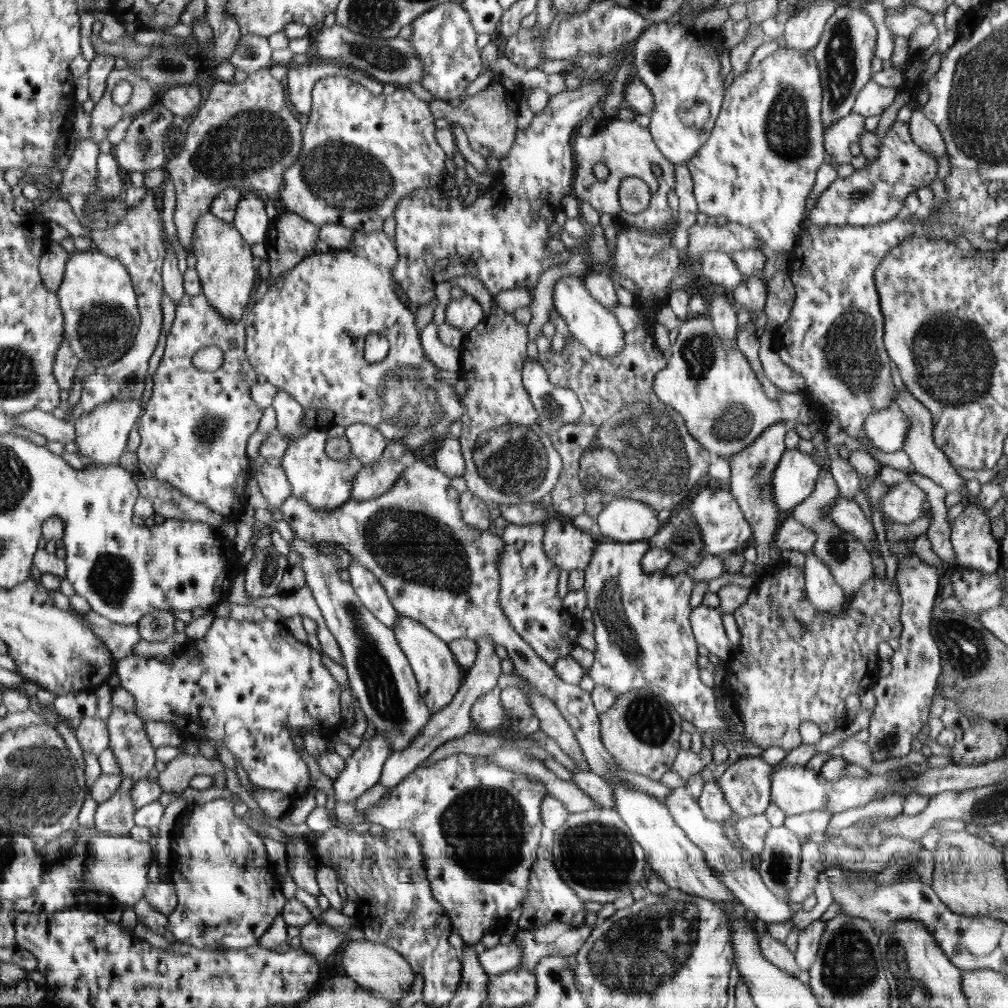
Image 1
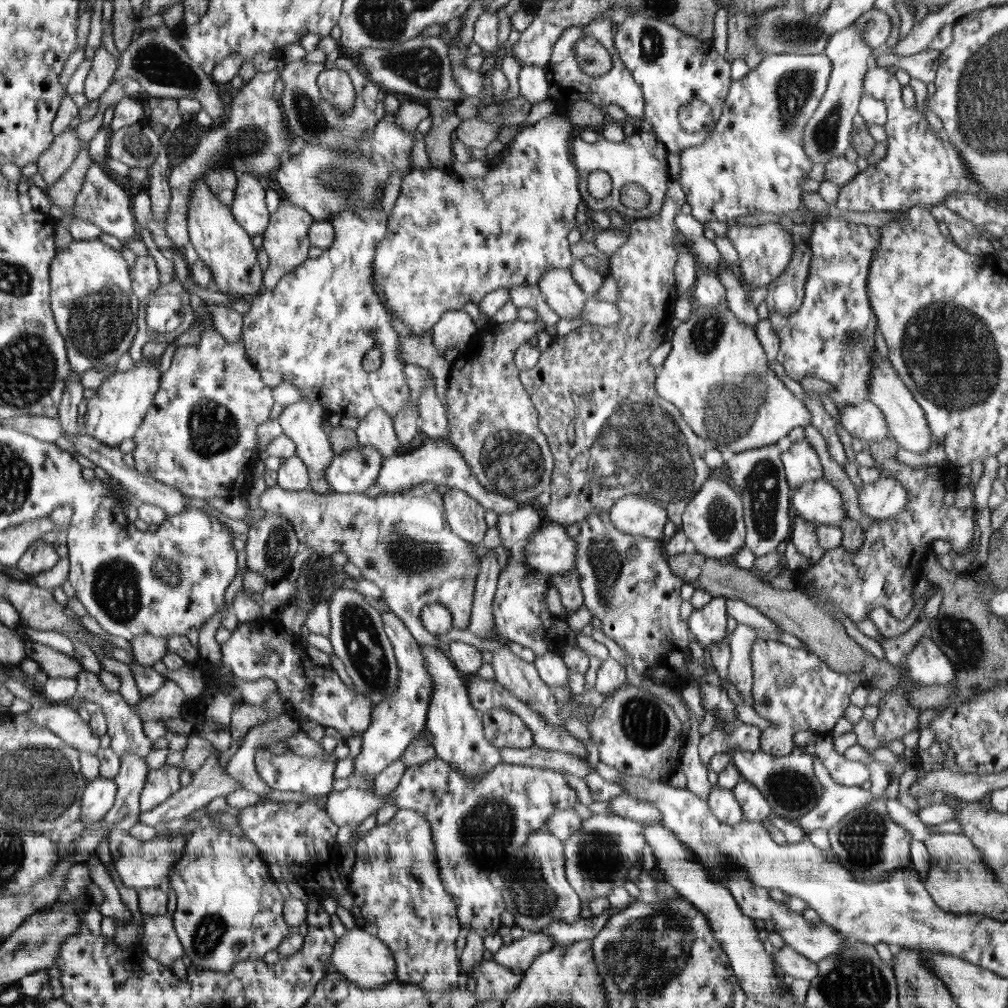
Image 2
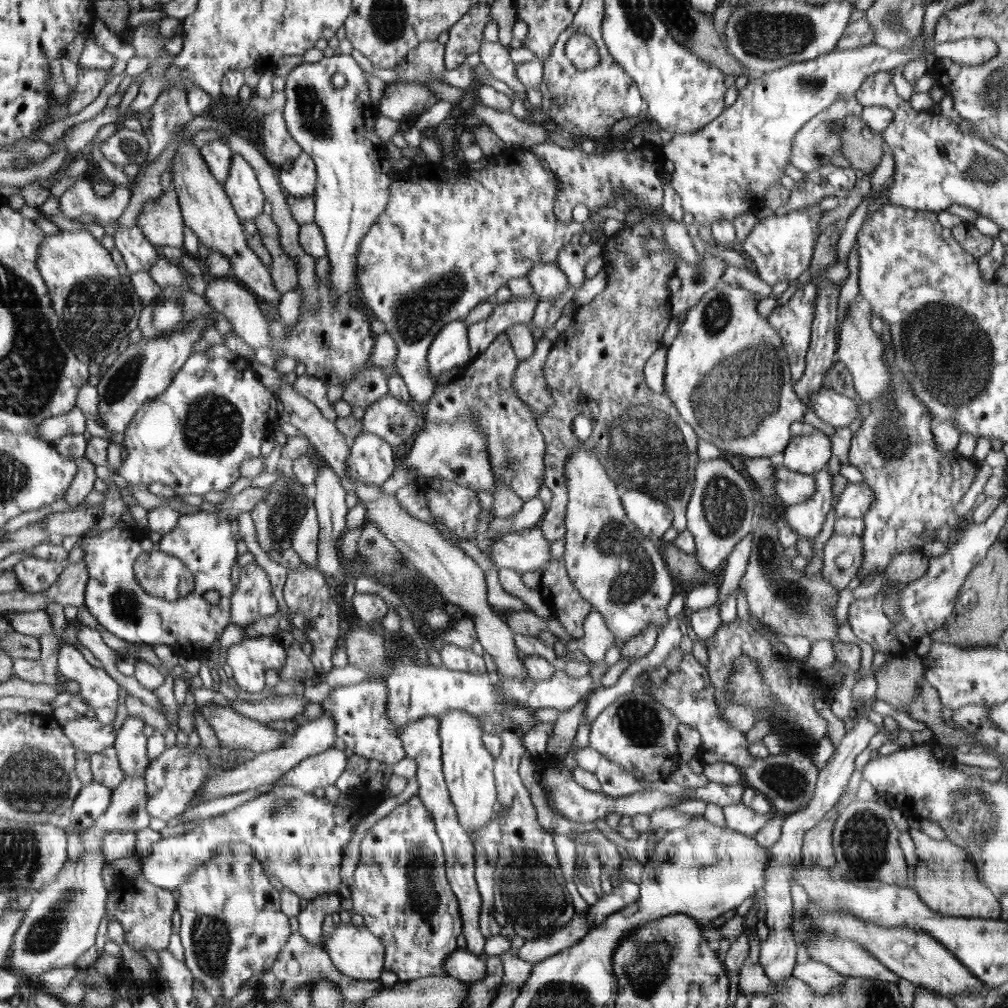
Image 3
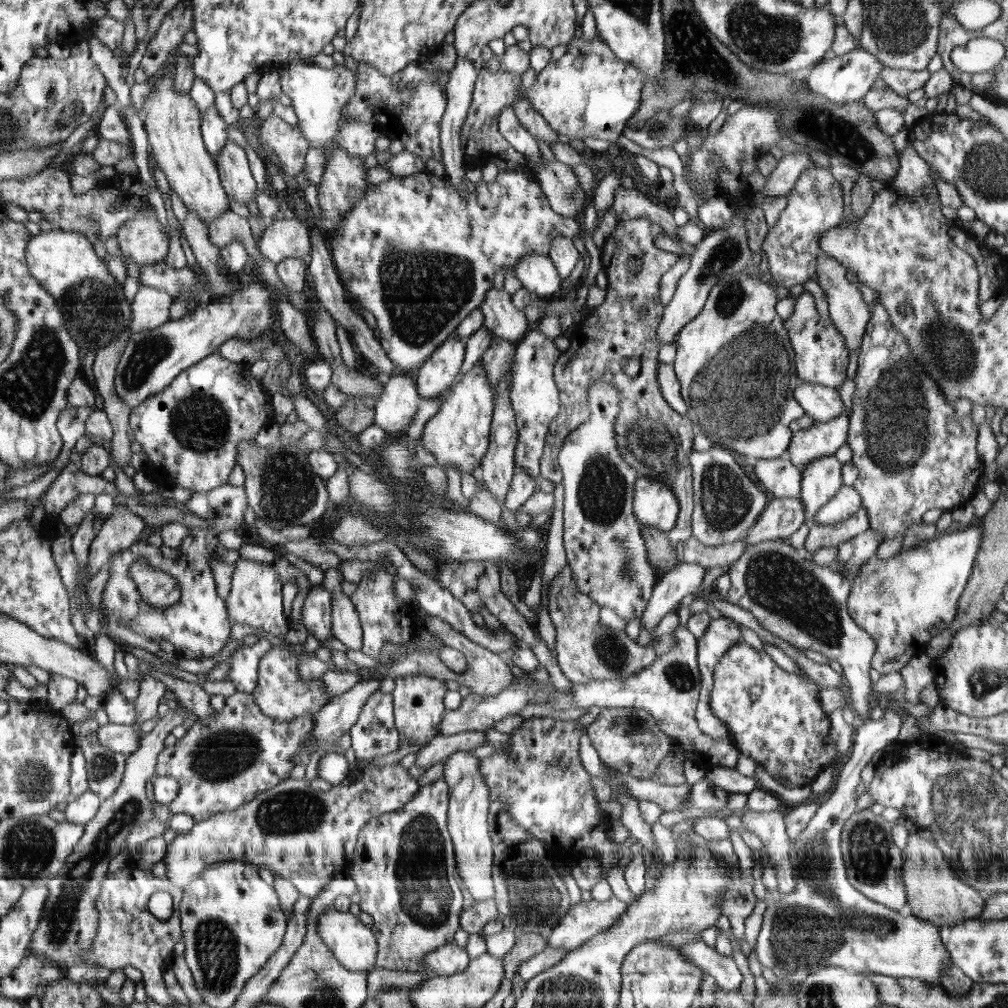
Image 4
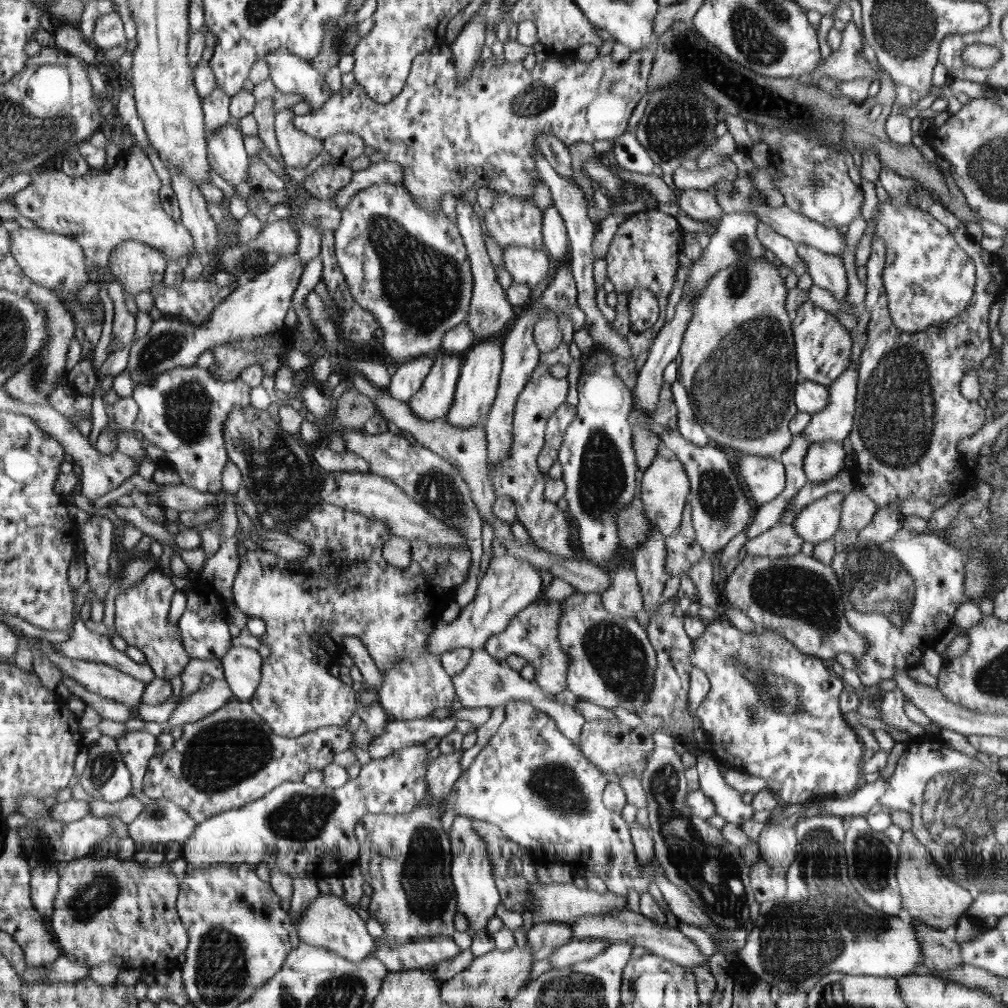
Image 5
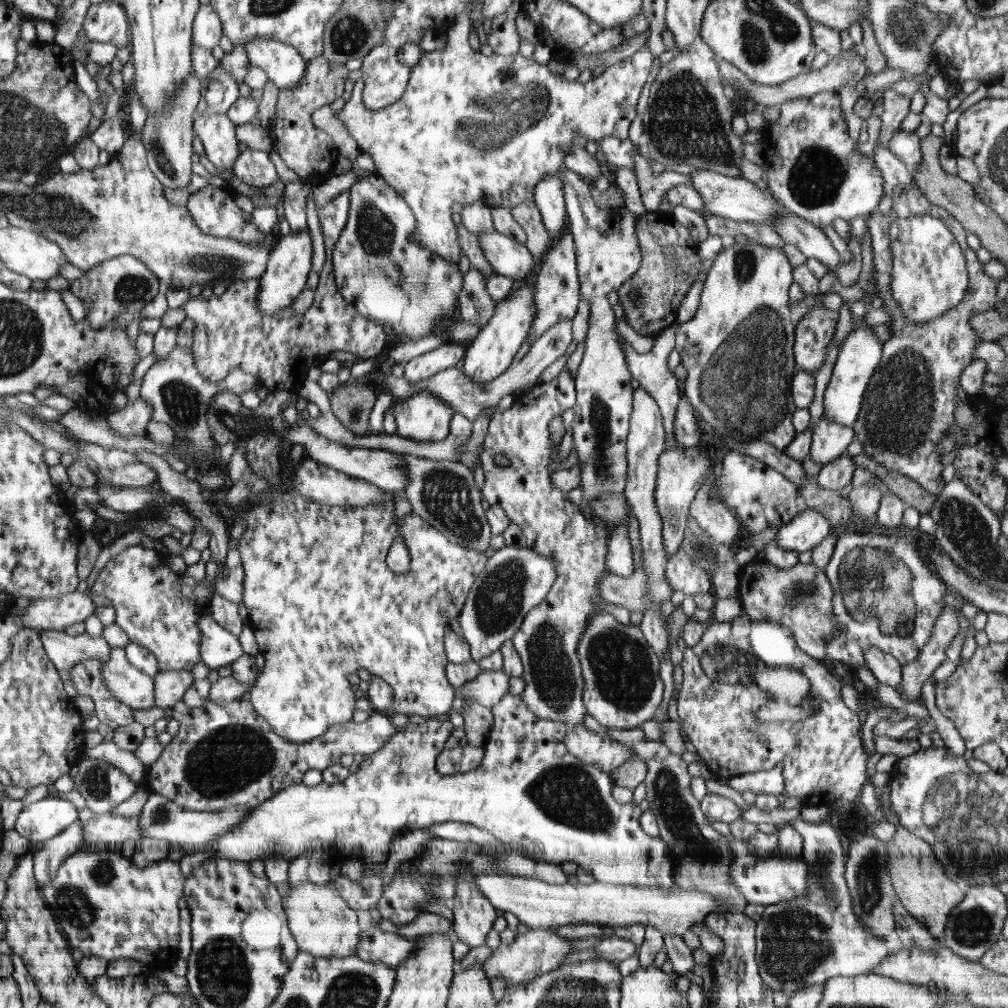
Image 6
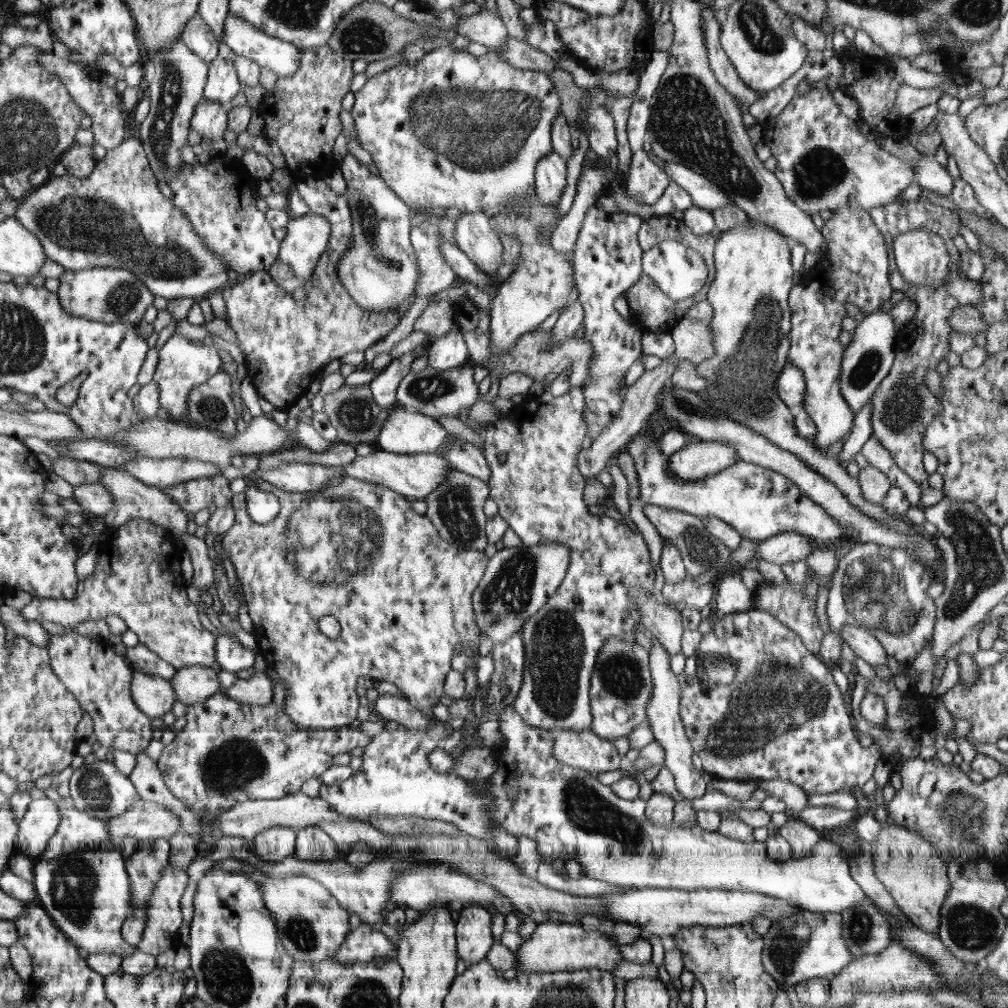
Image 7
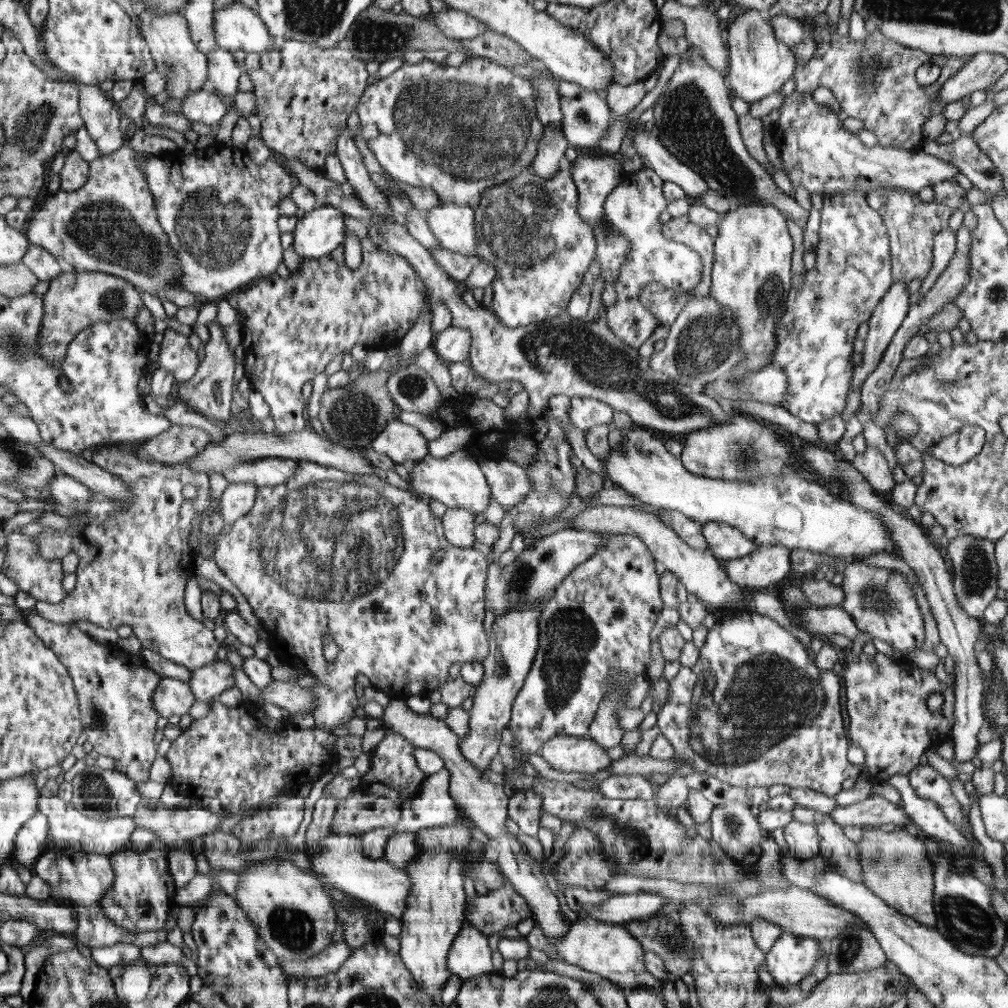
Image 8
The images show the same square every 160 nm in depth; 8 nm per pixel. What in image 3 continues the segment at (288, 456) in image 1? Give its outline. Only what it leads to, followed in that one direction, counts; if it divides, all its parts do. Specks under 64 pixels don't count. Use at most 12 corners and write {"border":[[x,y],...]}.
{"border":[[363,432],[351,444],[347,474],[382,484],[393,472],[392,446]]}

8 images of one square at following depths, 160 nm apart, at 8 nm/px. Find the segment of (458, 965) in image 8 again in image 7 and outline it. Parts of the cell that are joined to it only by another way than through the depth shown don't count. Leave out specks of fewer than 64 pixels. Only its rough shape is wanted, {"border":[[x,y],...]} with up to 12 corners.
{"border":[[464,902],[456,921],[465,964],[486,959],[492,946],[492,916]]}

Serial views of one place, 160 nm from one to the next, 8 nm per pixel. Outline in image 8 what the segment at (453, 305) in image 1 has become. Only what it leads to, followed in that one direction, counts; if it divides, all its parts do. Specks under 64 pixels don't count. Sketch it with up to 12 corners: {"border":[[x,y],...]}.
{"border":[[394,418],[371,442],[395,463],[429,454],[420,429]]}

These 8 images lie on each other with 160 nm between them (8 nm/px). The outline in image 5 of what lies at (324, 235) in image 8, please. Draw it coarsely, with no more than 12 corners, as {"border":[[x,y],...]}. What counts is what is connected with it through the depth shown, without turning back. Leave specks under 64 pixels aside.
{"border":[[284,256],[241,282],[206,324],[165,317],[130,348],[135,383],[196,366],[230,340],[277,336],[304,264]]}

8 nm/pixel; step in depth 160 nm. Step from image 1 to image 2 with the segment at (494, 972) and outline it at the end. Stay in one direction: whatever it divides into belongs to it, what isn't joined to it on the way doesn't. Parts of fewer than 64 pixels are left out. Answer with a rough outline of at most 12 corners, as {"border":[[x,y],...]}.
{"border":[[526,933],[493,953],[493,961],[525,971],[556,946],[549,933]]}

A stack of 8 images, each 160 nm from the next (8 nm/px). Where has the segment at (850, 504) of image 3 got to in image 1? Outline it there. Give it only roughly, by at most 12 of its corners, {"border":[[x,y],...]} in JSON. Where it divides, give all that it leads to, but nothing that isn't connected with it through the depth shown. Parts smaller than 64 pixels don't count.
{"border":[[912,480],[890,486],[883,516],[909,525],[929,510],[924,489]]}

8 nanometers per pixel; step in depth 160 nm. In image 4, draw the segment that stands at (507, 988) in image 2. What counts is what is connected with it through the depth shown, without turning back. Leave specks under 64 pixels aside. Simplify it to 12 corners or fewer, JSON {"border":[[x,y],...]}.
{"border":[[451,943],[427,954],[435,974],[453,975],[468,966],[468,952]]}

